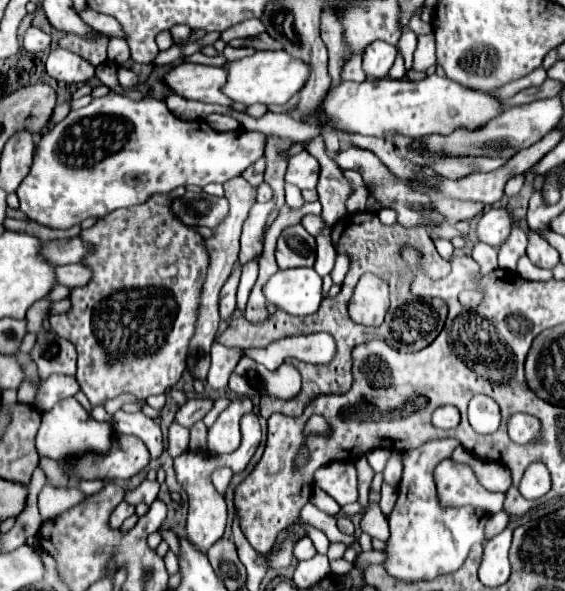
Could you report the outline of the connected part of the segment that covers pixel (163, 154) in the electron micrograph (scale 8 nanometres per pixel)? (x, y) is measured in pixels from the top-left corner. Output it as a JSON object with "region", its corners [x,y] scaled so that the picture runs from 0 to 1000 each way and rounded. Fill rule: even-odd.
{"region":[[[195,152],[156,179],[127,186],[81,230],[74,230],[57,288],[28,321],[35,355],[46,359],[53,372],[85,386],[127,386],[152,369],[181,369],[205,352],[251,345],[273,328],[294,328],[319,315],[343,311],[361,318],[372,308],[396,311],[400,305],[425,298],[467,261],[471,230],[464,223],[442,223],[432,217],[414,223],[382,223],[361,203],[354,206],[315,200],[287,169],[255,166],[237,173],[227,162]]]}

